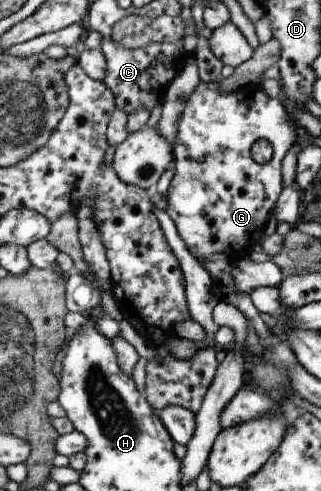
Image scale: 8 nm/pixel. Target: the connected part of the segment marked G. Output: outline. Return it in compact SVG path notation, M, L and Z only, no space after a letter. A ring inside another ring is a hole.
M199 81L179 114L175 126L177 134L172 146L174 171L166 194L165 212L175 224L179 238L185 242L187 252L197 262L203 262L215 252L251 250L261 240L265 222L283 188L281 163L284 154L293 148L297 134L287 118L281 99L270 98L258 84L244 86L229 94L221 94L216 87L217 82ZM259 138L265 138L272 148L271 158L265 164L253 161L249 153L253 142Z

